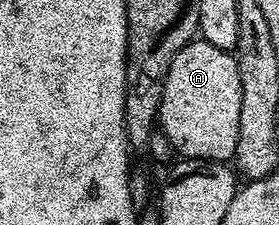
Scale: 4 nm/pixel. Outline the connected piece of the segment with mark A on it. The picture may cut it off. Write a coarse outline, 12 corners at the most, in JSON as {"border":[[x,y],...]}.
{"border":[[203,39],[170,63],[158,114],[173,150],[231,162],[242,83]]}

